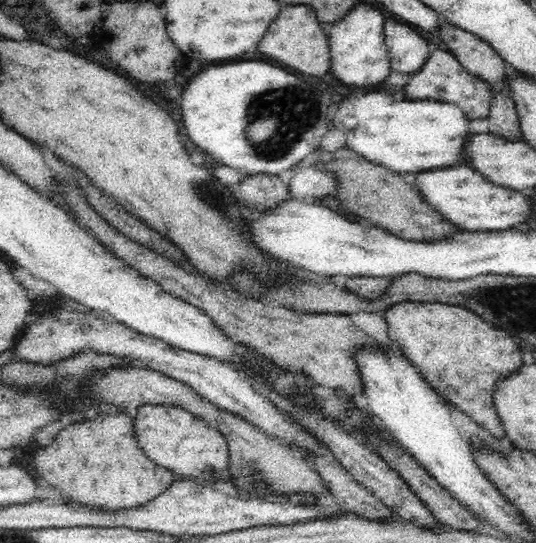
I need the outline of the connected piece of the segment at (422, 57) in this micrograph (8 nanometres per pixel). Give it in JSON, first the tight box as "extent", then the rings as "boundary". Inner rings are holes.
{"extent":[384,21,430,74],"boundary":[[[384,21],[386,47],[391,71],[412,74],[422,69],[430,55],[428,41],[414,27],[396,21]]]}

